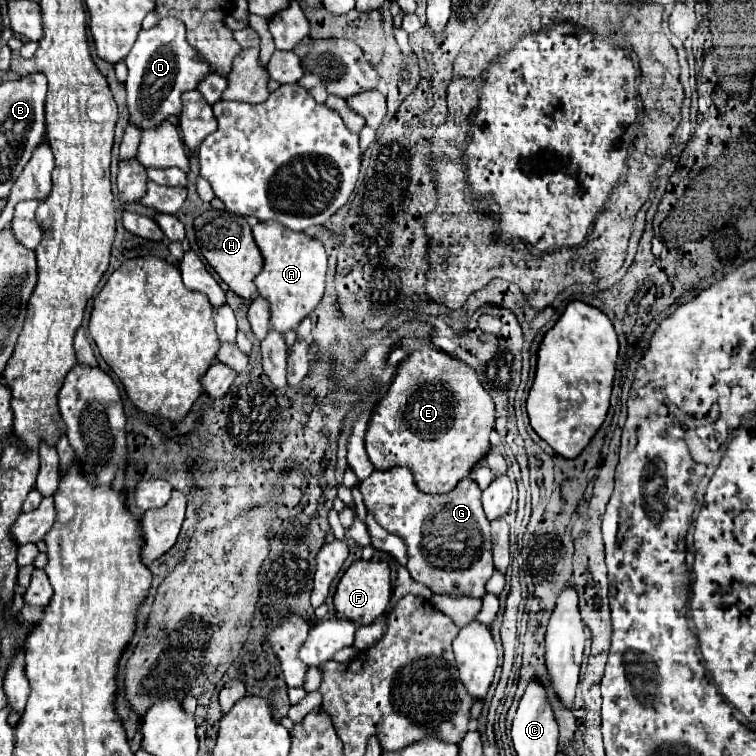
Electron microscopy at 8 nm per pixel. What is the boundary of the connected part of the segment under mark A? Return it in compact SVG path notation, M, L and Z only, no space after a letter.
M258 222L252 232L264 258L262 272L254 278L254 284L258 288L258 296L270 302L272 328L280 334L286 334L298 328L298 324L318 306L324 294L326 252L318 240L302 232L290 232L280 224Z

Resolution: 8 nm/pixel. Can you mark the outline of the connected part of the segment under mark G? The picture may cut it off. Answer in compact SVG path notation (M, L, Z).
M404 466L390 470L374 470L360 482L364 504L374 520L390 534L400 536L408 550L410 576L428 586L432 594L446 594L452 598L484 596L484 586L494 572L490 522L484 516L480 502L480 488L470 472L454 490L446 494L422 492L414 476Z

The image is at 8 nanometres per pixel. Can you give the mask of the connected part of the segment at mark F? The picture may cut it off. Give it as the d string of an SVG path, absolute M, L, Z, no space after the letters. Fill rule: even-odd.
M356 560L350 564L350 568L344 572L336 586L334 594L334 608L340 618L346 618L354 624L368 626L376 618L380 618L390 602L392 596L392 580L390 580L390 566L386 562L372 562L372 560Z

